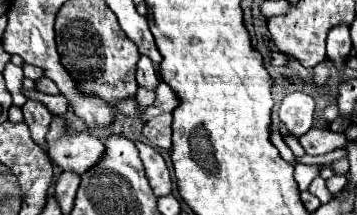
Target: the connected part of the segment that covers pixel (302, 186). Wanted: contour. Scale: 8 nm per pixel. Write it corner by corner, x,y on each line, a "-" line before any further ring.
295,165
295,181
299,185
299,191
305,191
313,177
319,175
319,165

